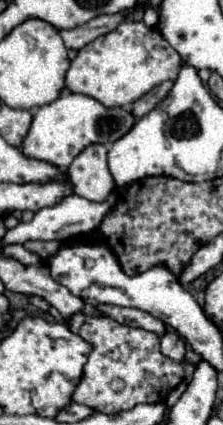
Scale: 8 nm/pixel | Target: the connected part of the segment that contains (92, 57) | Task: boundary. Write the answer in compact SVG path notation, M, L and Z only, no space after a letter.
M124 18L118 24L118 28L114 28L112 32L108 32L104 36L98 36L88 46L84 46L82 50L78 50L76 58L70 64L70 70L66 74L66 88L70 92L80 92L80 94L92 96L98 102L102 102L104 106L130 108L140 96L144 96L146 92L150 92L152 88L156 88L160 82L164 82L164 80L176 80L180 68L182 68L180 54L162 38L162 34L156 28L148 28L142 20L134 22L132 18Z

